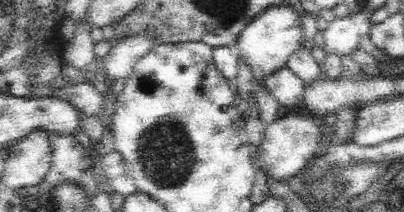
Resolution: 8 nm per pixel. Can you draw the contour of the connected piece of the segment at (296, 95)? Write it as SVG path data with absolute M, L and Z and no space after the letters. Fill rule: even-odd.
M287 66L266 77L264 84L281 105L282 113L303 107L305 85Z

